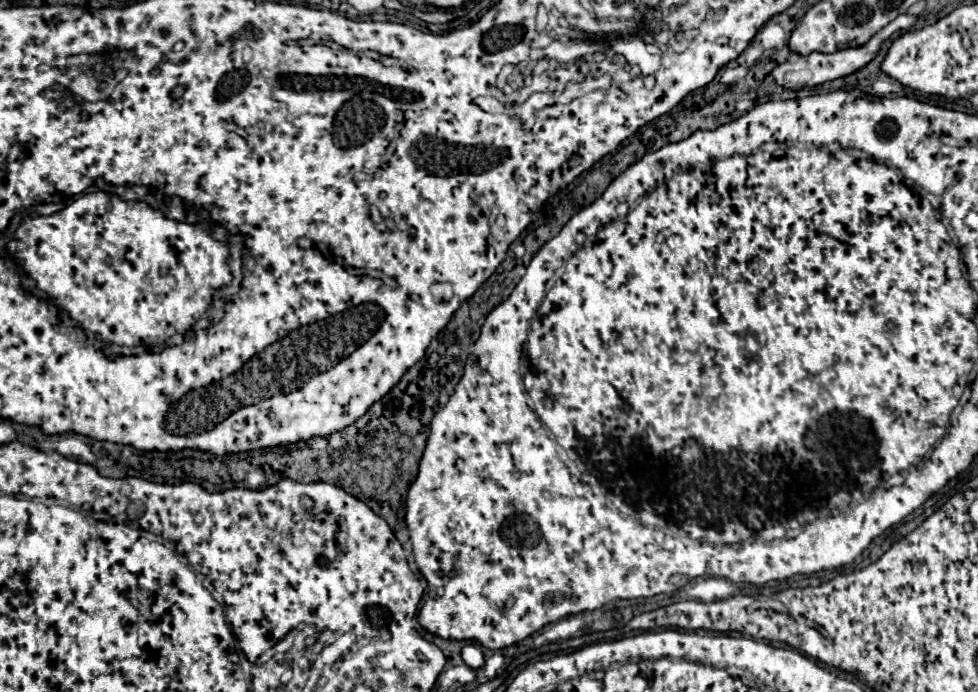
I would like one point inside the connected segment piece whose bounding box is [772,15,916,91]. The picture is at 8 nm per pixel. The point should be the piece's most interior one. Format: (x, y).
(798, 71)

